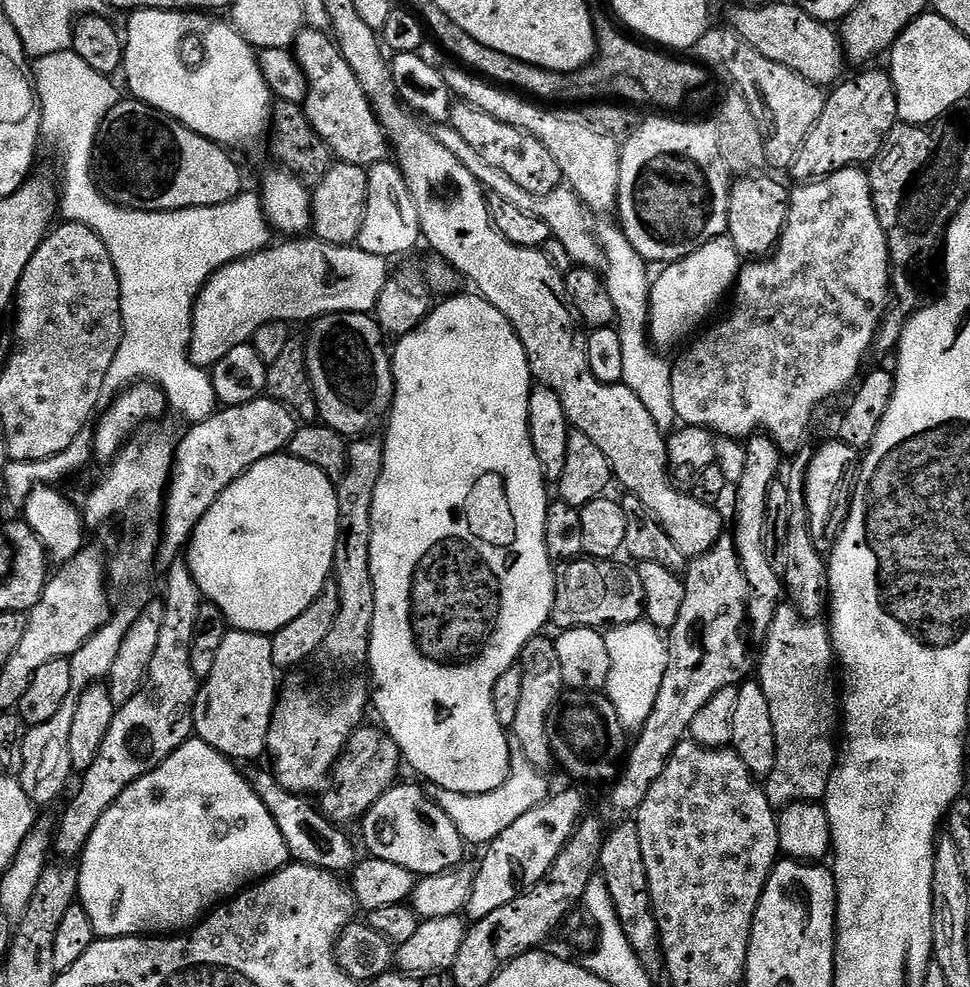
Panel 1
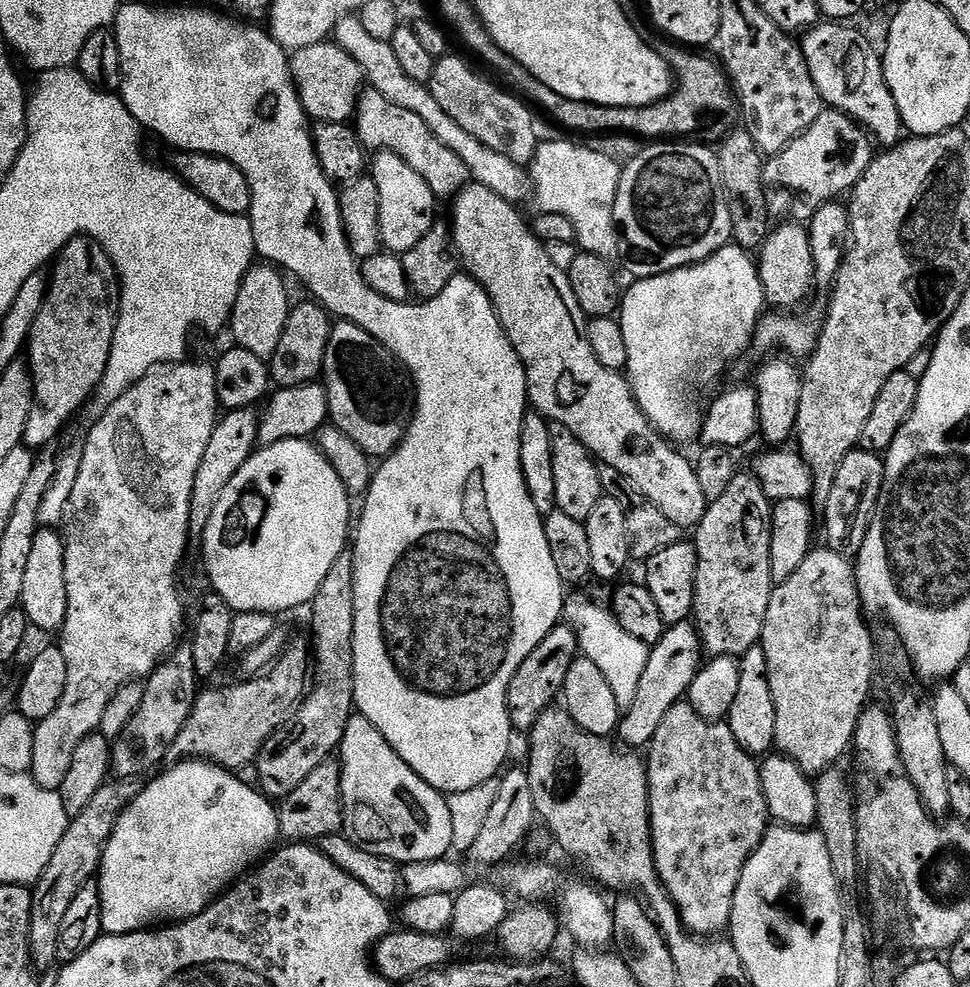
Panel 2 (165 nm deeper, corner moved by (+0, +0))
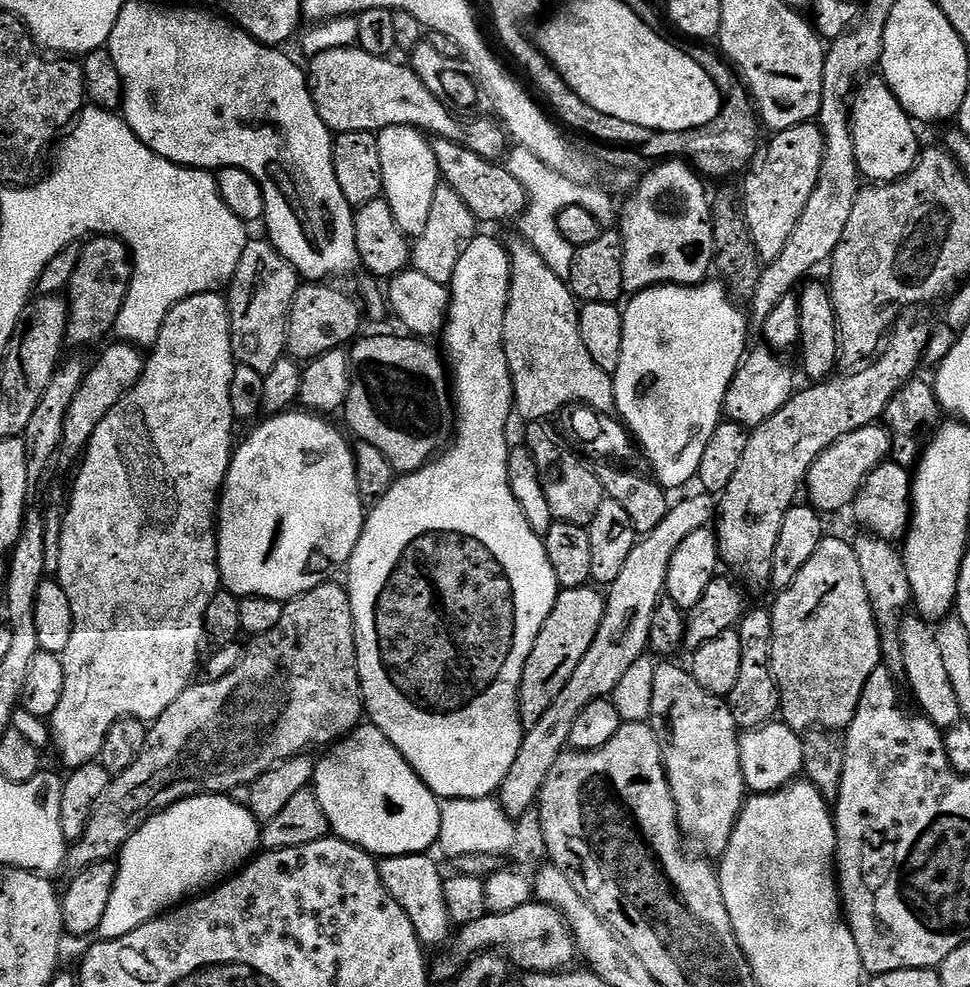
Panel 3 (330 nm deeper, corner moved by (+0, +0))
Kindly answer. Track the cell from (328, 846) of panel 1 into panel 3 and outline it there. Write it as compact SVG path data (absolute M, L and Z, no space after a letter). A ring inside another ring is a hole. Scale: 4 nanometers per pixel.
M427 853L381 857L377 868L387 892L406 911L420 942L431 948L451 935L452 923L446 910L444 876L430 857Z

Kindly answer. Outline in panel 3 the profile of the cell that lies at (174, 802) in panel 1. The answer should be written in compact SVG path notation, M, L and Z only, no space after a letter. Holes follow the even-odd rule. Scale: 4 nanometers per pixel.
M228 794L191 796L165 808L147 820L132 835L118 853L114 894L102 917L98 933L100 940L117 940L138 930L146 922L163 916L165 912L185 903L197 894L207 893L221 882L239 873L257 855L261 847L262 825L252 811Z

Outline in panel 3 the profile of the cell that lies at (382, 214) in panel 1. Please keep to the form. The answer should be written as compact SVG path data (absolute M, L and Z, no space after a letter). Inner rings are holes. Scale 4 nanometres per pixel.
M390 126L378 133L378 150L382 157L382 196L387 200L390 210L394 210L394 222L398 222L405 236L420 236L422 230L426 230L434 194L442 183L438 158L434 158L432 140L419 128Z

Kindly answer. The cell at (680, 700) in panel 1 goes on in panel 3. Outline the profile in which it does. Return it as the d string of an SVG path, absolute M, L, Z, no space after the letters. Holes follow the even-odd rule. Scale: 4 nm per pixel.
M904 318L897 323L890 333L892 348L885 347L871 362L865 363L859 370L852 370L849 376L841 380L829 378L823 382L813 383L812 388L793 391L792 397L774 414L774 418L766 418L758 427L751 429L746 450L734 473L734 478L718 496L718 515L714 520L720 560L729 564L735 575L749 589L768 588L772 579L772 559L774 546L778 546L778 530L782 530L782 518L797 503L802 489L808 479L808 471L812 463L824 453L827 448L834 446L846 434L854 434L854 430L862 430L866 426L877 423L883 417L886 406L890 406L890 398L902 390L902 386L917 375L916 367L928 348L928 339L932 332L920 320Z

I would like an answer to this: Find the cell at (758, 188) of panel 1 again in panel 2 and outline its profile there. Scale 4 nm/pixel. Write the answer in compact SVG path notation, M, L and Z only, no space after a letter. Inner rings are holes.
M780 222L769 231L766 242L758 250L758 271L765 301L776 310L796 310L814 289L814 254L807 227L800 222Z

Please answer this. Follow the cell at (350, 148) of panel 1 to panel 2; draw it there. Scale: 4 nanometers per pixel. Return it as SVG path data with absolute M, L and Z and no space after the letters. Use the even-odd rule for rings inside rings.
M368 86L360 93L360 101L356 103L354 127L358 138L364 143L364 147L368 149L369 153L398 154L398 158L402 158L402 162L406 162L406 166L418 170L418 174L422 174L422 178L430 186L437 201L451 201L468 187L470 177L466 162L462 162L462 158L458 158L458 154L454 154L454 150L448 149L431 132L430 126L426 126L426 122L422 122L422 118L418 118L418 114L414 114L402 106L394 106L394 102L390 102L390 98L382 98L382 94L378 94L376 88Z

